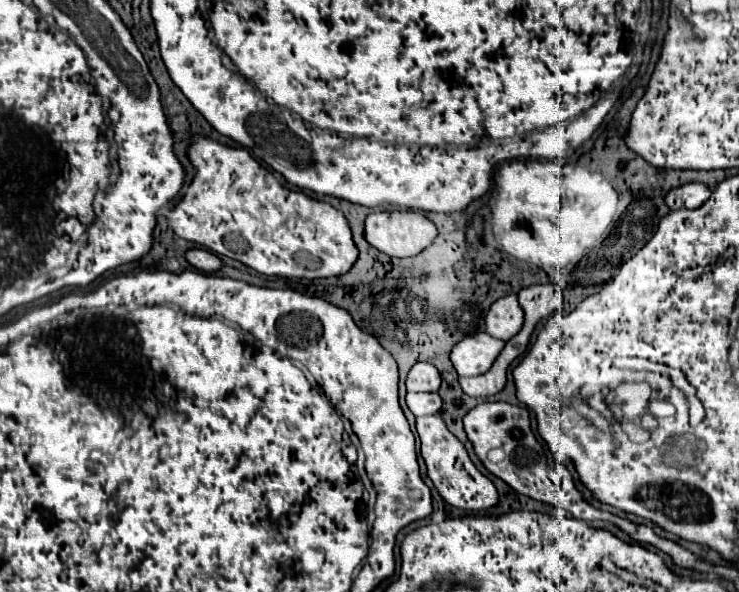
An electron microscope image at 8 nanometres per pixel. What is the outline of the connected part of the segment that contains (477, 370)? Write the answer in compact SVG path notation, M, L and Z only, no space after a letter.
M477 333L459 341L451 351L451 361L459 373L459 377L481 375L491 369L505 343L487 333Z

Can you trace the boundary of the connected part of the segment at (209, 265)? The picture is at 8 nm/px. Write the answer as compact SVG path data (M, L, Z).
M191 249L191 251L187 251L187 261L191 265L195 265L197 269L209 271L209 273L219 271L223 267L223 261L215 253L211 253L207 249Z

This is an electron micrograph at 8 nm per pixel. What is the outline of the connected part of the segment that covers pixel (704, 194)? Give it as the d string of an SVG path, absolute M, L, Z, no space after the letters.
M687 183L677 189L671 189L665 197L669 209L697 209L711 197L713 189L705 183Z

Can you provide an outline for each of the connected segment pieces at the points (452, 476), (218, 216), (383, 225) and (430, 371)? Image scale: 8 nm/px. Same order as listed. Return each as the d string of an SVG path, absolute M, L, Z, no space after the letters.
M439 413L429 417L417 419L417 433L421 439L421 455L427 465L427 475L437 487L439 495L453 507L469 509L469 511L485 511L497 503L497 489L495 485L479 473L479 469L469 459L467 449L463 443L447 429L443 417Z
M193 137L189 147L189 159L195 165L195 179L189 185L183 201L167 215L175 235L201 243L213 249L217 255L225 255L245 263L247 267L277 277L295 279L319 279L347 273L357 261L357 247L351 237L351 229L341 211L329 203L309 199L301 191L281 187L279 179L261 167L247 149L225 147L207 137Z
M375 211L365 221L367 243L389 257L415 257L423 249L427 249L435 237L437 237L435 225L429 219L425 219L421 213L413 213L413 211L407 211L407 213Z
M415 363L407 375L407 391L437 391L441 375L431 363Z

